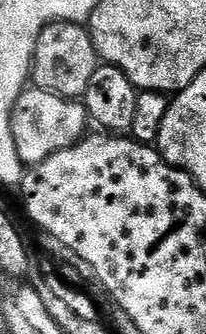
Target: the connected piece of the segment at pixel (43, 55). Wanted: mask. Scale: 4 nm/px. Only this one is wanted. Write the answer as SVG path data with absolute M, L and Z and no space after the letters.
M52 21L39 32L35 54L31 60L30 80L34 88L44 89L53 95L82 99L89 78L101 64L90 32L82 24L73 21Z

